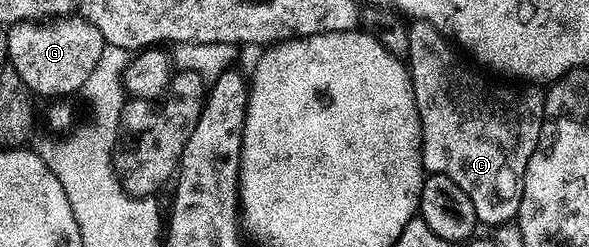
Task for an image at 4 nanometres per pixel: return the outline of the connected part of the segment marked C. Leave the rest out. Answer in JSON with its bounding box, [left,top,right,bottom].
[406,19,545,224]

